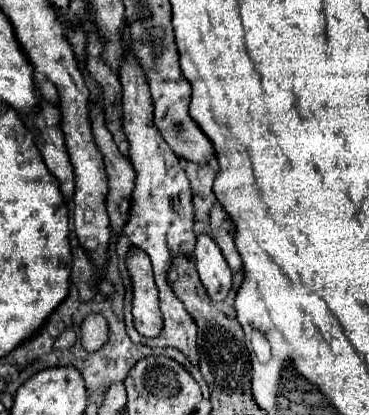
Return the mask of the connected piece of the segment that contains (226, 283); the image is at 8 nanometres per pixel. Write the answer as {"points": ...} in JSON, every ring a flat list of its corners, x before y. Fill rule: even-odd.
{"points":[[197,236,197,250,195,250,195,266,199,272,199,278,203,286,207,288,207,294,211,300,221,302,225,300,229,288,231,288,231,270,217,246,217,242,207,236]]}

